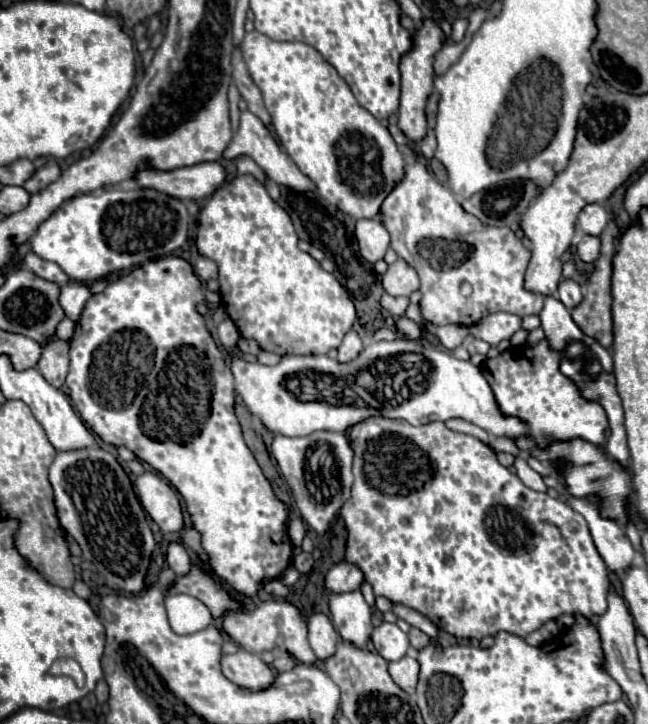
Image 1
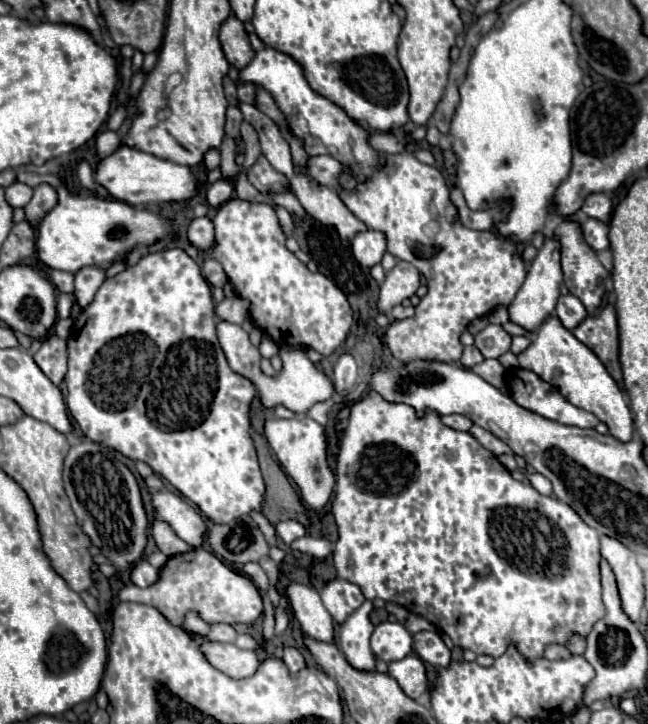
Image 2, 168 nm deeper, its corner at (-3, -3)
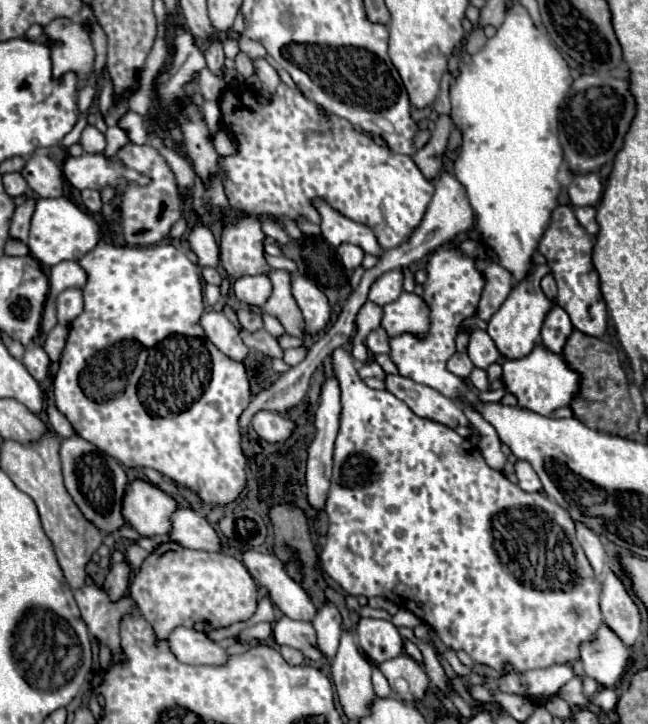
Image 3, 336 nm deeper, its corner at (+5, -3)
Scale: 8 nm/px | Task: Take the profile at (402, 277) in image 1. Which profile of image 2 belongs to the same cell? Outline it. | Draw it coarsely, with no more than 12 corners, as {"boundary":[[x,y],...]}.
{"boundary":[[398,261],[386,275],[376,303],[390,313],[420,287],[418,269]]}

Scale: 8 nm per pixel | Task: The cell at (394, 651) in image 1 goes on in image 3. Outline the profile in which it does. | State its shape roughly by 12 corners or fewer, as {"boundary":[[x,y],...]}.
{"boundary":[[360,619],[358,645],[376,665],[402,653],[398,629]]}

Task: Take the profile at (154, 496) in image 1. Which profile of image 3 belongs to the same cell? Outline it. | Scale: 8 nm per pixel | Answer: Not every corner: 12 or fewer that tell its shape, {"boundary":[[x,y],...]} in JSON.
{"boundary":[[188,507],[172,513],[170,539],[188,549],[220,549],[210,523]]}

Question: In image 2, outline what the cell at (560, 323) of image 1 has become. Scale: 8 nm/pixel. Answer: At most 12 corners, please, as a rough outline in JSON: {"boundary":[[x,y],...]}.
{"boundary":[[556,315],[518,355],[572,405],[632,439],[624,393]]}

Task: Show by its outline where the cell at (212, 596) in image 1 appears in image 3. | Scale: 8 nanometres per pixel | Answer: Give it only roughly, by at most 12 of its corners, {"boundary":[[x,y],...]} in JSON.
{"boundary":[[168,541],[128,597],[166,639],[250,619],[258,589],[238,559]]}

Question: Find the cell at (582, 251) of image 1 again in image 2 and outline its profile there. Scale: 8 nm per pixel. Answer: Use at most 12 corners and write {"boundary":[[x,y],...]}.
{"boundary":[[588,219],[582,225],[586,243],[602,251],[608,243],[608,223]]}

